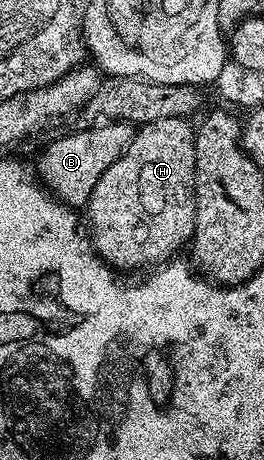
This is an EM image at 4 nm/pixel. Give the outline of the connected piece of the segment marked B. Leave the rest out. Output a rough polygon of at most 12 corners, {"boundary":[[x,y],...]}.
{"boundary":[[125,121],[75,128],[38,157],[36,176],[57,200],[85,206],[124,155]]}

